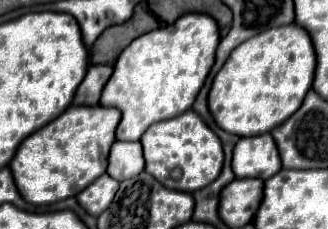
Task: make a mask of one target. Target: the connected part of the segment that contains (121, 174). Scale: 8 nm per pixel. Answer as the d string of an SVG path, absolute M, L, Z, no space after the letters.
M114 142L108 156L108 174L122 182L144 170L140 142Z

